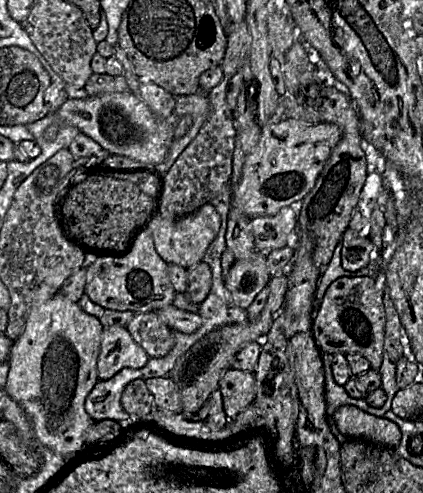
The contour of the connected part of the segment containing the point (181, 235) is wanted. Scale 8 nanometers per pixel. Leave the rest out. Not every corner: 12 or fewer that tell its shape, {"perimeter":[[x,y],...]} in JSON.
{"perimeter":[[206,203],[180,218],[159,214],[147,231],[167,264],[202,261],[219,213]]}

